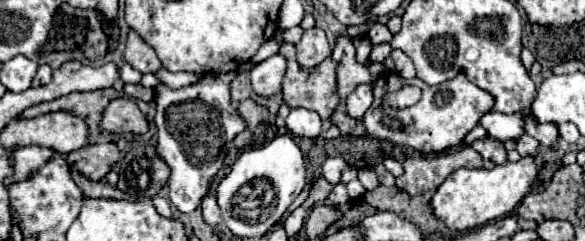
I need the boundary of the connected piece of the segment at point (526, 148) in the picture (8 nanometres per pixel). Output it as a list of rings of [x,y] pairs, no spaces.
[[[523,134],[519,140],[517,140],[517,152],[521,154],[521,156],[535,156],[537,154],[537,148],[539,148],[539,142],[533,138],[533,136],[529,136],[529,134]]]

